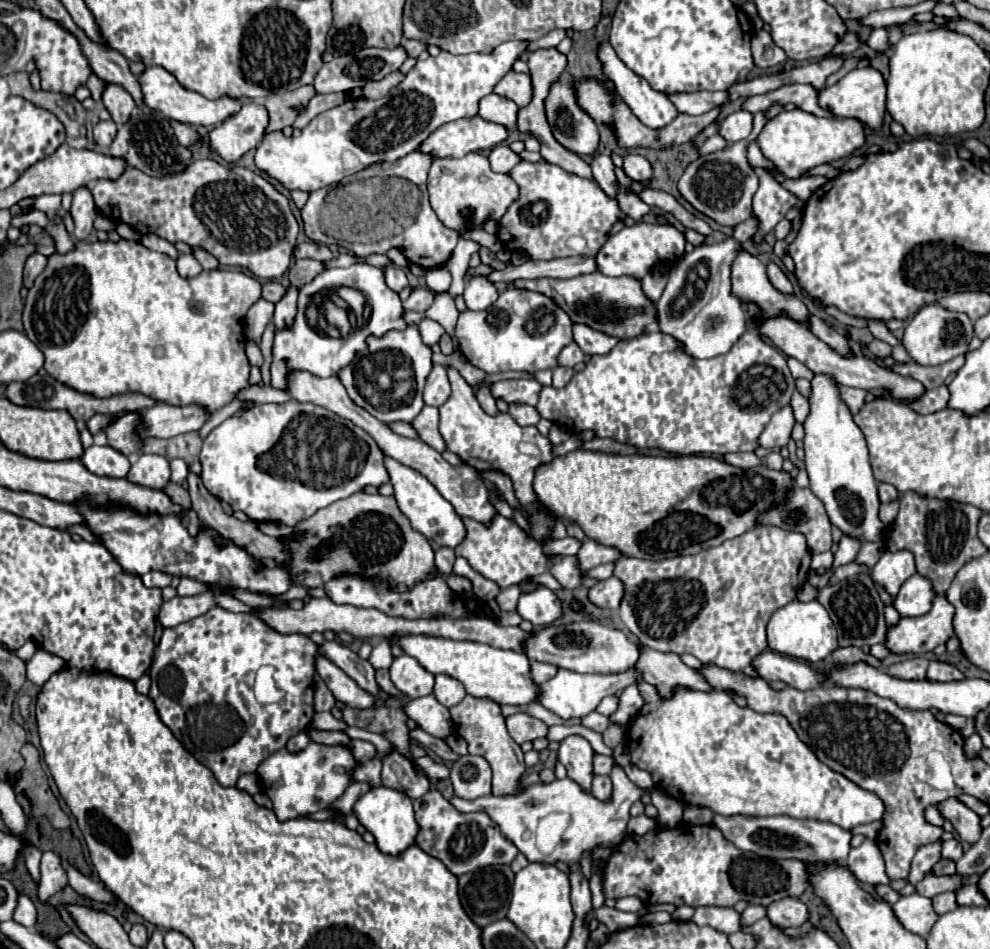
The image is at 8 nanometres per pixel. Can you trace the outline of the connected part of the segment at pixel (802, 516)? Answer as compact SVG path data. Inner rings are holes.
M793 489L783 505L771 507L759 521L763 525L777 525L781 529L803 533L811 553L829 551L833 545L831 521L823 503L811 493L811 489Z

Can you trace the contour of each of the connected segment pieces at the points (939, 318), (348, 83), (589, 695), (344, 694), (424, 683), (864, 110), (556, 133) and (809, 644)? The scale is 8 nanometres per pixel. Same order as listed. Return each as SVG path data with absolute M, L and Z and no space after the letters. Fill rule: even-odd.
M939 303L925 305L915 313L911 323L905 327L903 335L903 345L907 353L913 357L915 363L919 365L941 365L957 355L967 353L967 345L973 339L973 323L965 313L955 313L949 309L943 309Z
M399 45L395 49L363 49L357 55L341 55L333 61L325 63L315 75L315 91L317 93L333 93L333 91L351 91L355 87L363 87L367 81L383 79L387 73L397 71L407 59L407 51Z
M631 667L627 673L575 673L569 669L559 669L559 673L549 679L547 683L541 685L541 705L545 705L547 709L551 709L553 713L557 713L563 719L571 719L571 717L585 717L591 711L595 711L595 707L599 705L599 701L607 695L613 695L621 689L625 689L627 685L633 685L635 681L641 681L639 673L635 673L635 667Z
M317 653L315 657L315 669L321 675L321 679L327 683L327 687L331 689L337 701L343 701L345 705L357 707L357 709L373 707L375 697L363 691L345 671L341 671L335 663L327 661L327 657L323 657L321 653Z
M405 653L393 659L389 673L393 685L411 699L433 693L433 673L427 673L427 669L419 665L419 661Z
M869 65L857 67L857 69L849 71L835 85L823 89L823 97L819 91L819 105L823 109L829 109L837 117L853 117L871 129L881 129L883 117L885 117L885 81L883 81L883 75Z
M561 77L545 99L547 119L553 137L577 155L595 155L599 149L599 129L595 121L577 107L573 79Z
M795 599L795 601L787 603L785 607L777 609L773 613L773 617L769 619L767 639L769 639L771 651L777 651L781 655L801 659L801 661L807 661L807 663L823 661L837 649L835 625L833 625L829 613L823 609L823 605L819 605L819 601L801 603L801 601Z

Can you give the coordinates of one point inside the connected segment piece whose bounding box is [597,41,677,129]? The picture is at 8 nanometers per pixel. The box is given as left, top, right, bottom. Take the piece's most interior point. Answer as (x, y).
(654, 109)

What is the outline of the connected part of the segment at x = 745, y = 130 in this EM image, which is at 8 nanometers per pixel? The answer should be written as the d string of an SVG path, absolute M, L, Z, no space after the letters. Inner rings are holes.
M737 111L731 113L719 127L719 135L727 141L727 143L737 143L749 137L753 129L753 113L749 111Z

